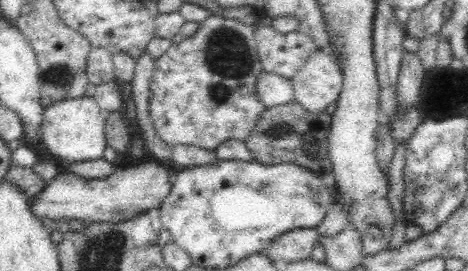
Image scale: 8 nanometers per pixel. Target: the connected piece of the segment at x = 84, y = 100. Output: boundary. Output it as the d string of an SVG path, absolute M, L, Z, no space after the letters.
M92 96L66 98L43 109L39 139L48 153L59 157L60 165L103 157L105 141L105 113Z

